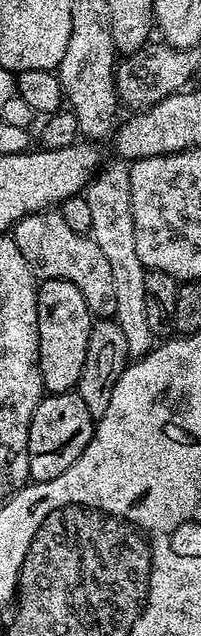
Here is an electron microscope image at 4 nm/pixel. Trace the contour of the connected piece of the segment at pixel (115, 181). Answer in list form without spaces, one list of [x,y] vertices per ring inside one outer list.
[[[114,160],[102,167],[91,179],[85,191],[89,204],[90,237],[101,248],[109,269],[113,271],[113,289],[117,308],[113,321],[125,332],[127,353],[132,359],[144,358],[157,345],[157,336],[149,328],[145,317],[145,276],[147,270],[137,256],[137,236],[133,232],[133,196],[129,192],[129,166],[126,161]]]

